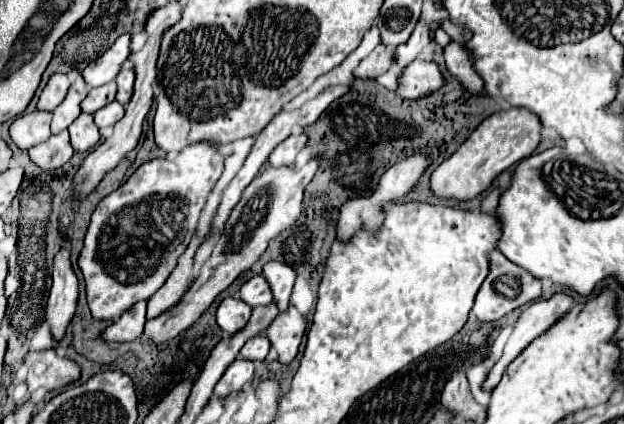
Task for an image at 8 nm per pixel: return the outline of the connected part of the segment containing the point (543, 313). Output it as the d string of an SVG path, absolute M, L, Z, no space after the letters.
M557 293L547 301L535 301L529 307L525 307L505 343L503 357L493 365L491 373L483 381L481 389L493 391L495 385L499 383L503 371L507 369L507 365L523 351L523 347L529 347L539 335L543 335L547 331L547 327L553 327L553 323L557 323L573 305L575 303L569 295Z

